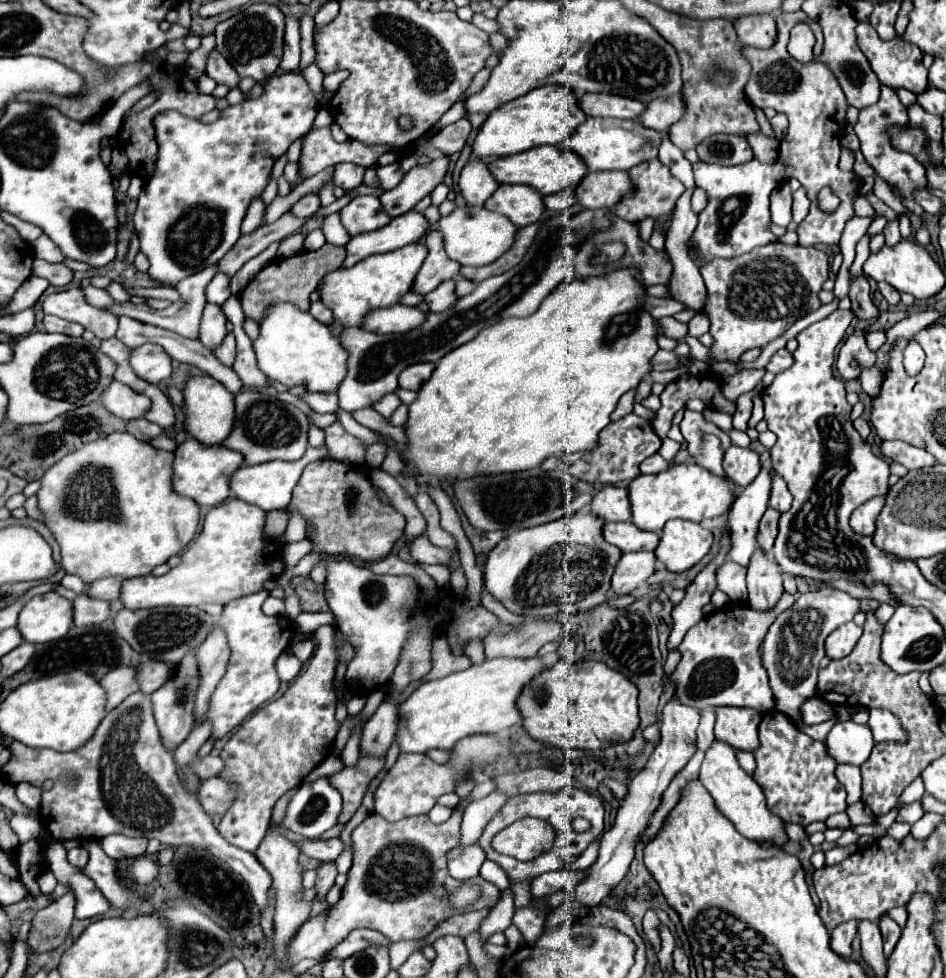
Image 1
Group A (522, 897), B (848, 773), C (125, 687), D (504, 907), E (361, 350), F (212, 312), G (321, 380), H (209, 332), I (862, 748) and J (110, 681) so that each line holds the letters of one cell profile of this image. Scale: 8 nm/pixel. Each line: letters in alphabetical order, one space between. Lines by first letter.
A
B
C J
D
E
F H
G
I

